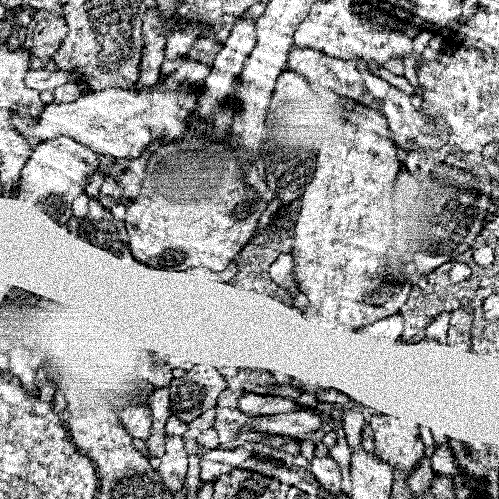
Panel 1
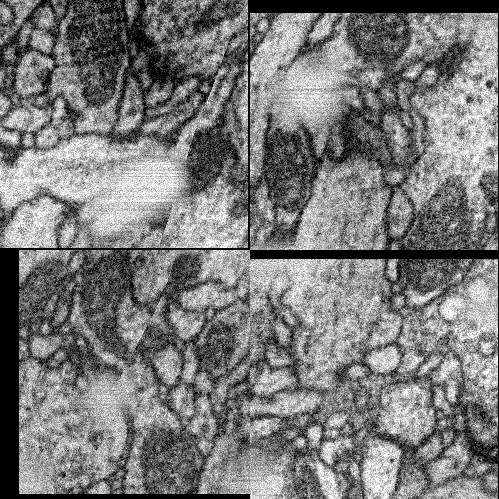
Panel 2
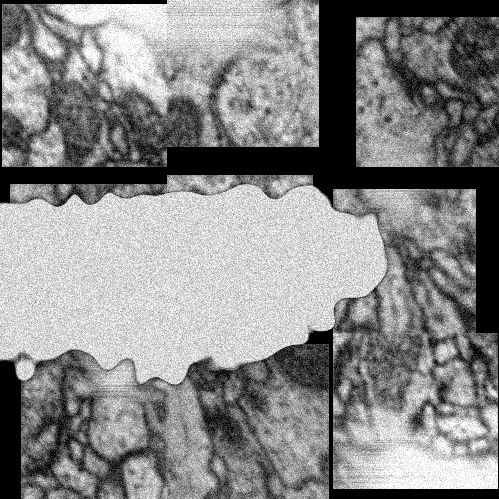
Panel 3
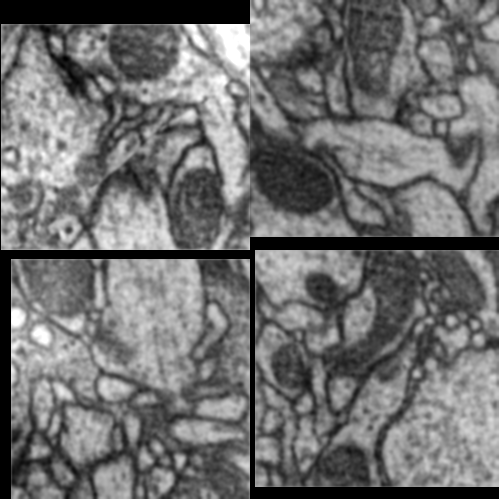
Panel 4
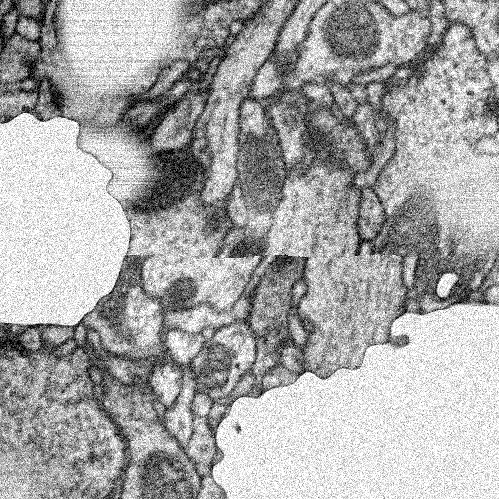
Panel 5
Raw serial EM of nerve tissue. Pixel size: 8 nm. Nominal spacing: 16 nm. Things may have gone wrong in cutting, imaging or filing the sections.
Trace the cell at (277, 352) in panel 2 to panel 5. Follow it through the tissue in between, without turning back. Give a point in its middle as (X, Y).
(291, 359)

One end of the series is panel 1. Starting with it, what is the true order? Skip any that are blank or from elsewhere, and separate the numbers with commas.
1, 4, 2, 3, 5

